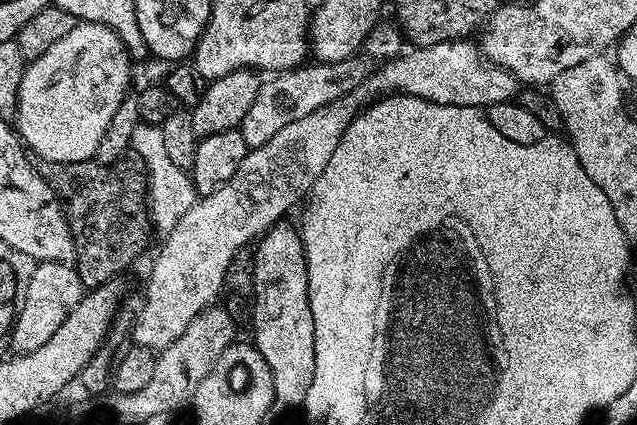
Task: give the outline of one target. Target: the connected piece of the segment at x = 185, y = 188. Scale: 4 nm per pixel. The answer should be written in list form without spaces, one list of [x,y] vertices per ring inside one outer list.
[[[139,120],[138,125],[132,131],[132,153],[146,164],[144,176],[146,179],[146,207],[150,210],[150,224],[153,232],[165,235],[188,215],[188,211],[196,204],[194,192],[194,179],[187,170],[176,167],[164,148],[164,131],[161,125],[150,125]]]

